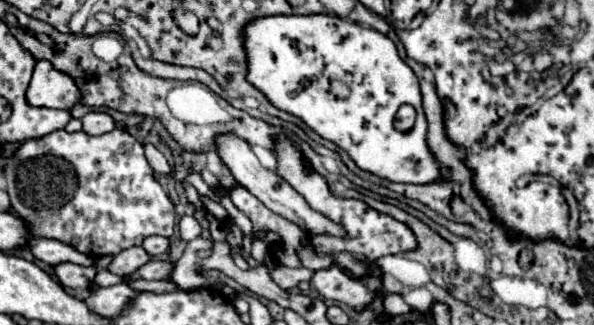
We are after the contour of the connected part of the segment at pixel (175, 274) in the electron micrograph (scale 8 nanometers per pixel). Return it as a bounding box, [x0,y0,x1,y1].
[166,236,212,290]

